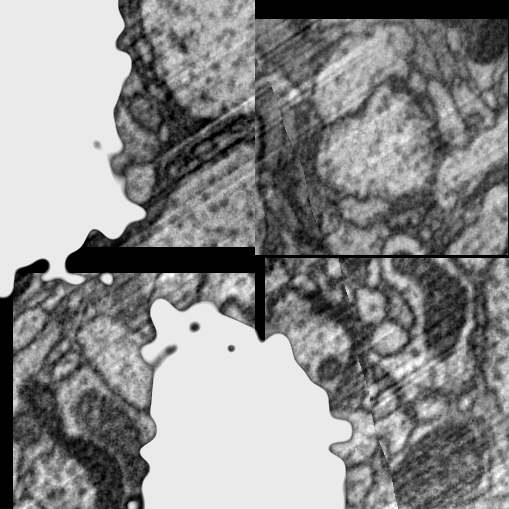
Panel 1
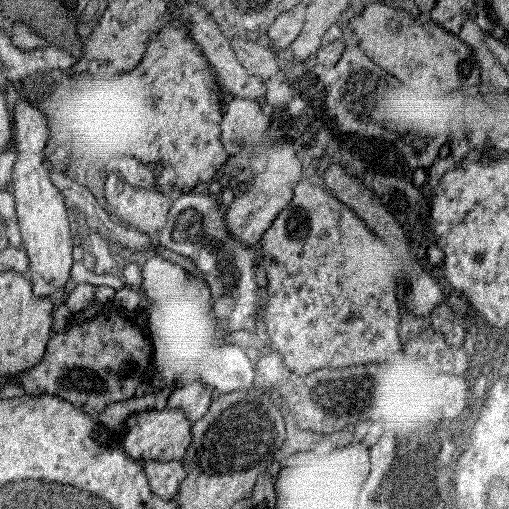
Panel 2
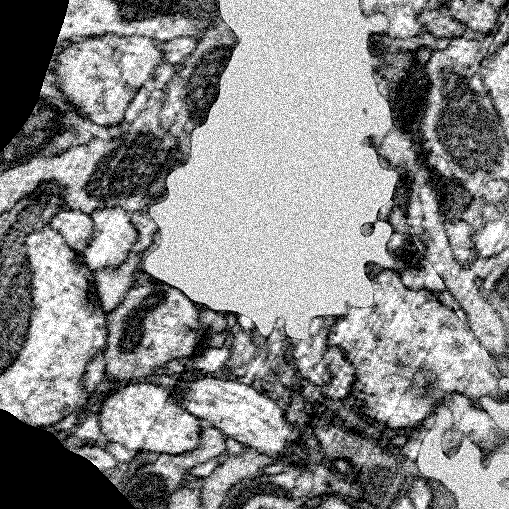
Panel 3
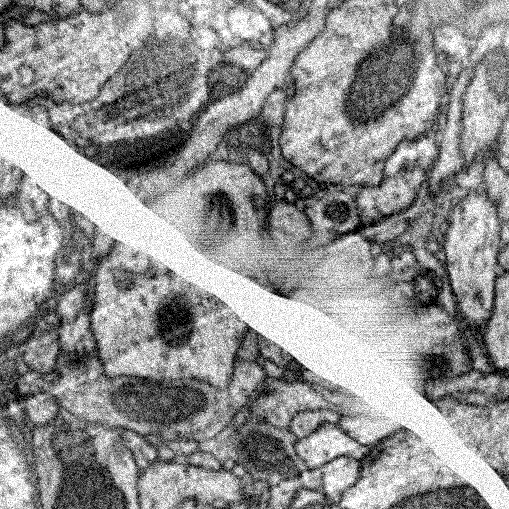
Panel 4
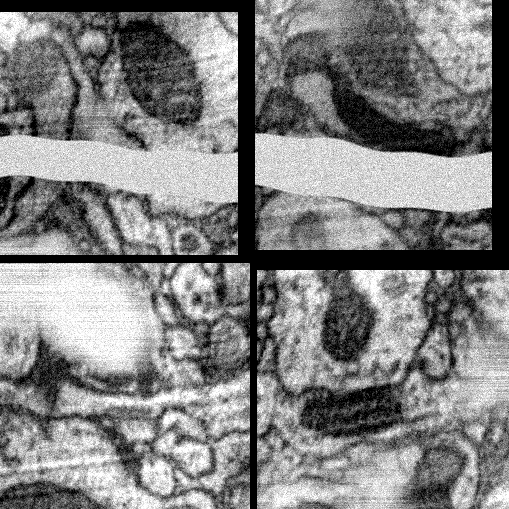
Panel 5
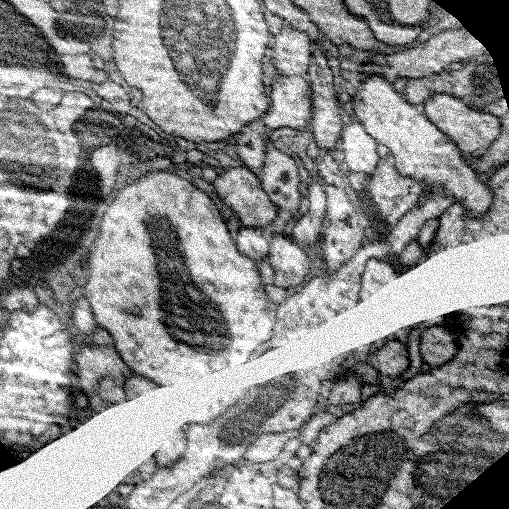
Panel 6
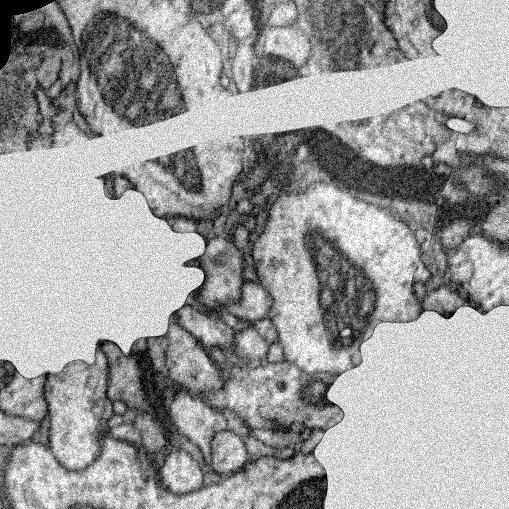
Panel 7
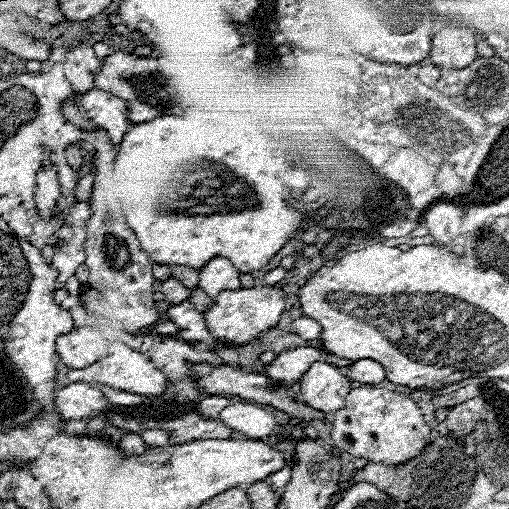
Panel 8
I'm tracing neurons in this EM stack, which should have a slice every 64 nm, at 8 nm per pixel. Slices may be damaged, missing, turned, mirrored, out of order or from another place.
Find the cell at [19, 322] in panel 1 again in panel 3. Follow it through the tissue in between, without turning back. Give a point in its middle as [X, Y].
[492, 239]

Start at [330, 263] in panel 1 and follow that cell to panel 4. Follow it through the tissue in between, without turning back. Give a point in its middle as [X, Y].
[383, 264]

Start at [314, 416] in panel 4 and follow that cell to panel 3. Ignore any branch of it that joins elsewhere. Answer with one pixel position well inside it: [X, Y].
[145, 222]

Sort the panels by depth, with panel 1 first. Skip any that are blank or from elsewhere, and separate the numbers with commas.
1, 2, 3, 4, 5, 6, 7, 8

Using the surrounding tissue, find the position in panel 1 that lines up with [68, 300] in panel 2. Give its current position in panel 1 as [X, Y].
[272, 293]

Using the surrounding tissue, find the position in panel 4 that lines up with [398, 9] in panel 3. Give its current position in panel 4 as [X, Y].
[31, 230]

